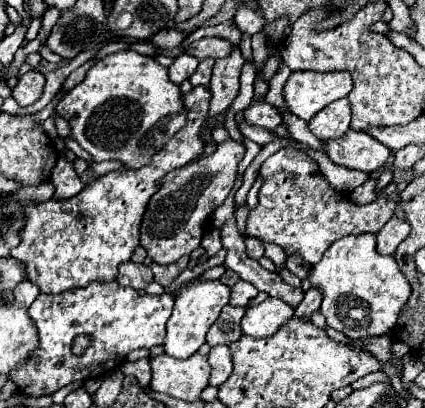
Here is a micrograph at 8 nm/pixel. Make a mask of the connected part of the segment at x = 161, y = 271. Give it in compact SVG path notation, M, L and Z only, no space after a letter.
M183 256L183 260L177 260L175 264L169 264L169 266L159 266L159 264L151 264L151 270L155 274L155 282L159 282L163 288L171 286L173 280L187 268L189 264L189 258Z

